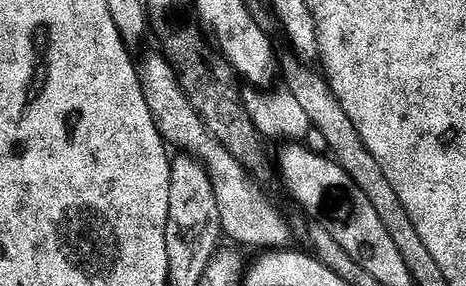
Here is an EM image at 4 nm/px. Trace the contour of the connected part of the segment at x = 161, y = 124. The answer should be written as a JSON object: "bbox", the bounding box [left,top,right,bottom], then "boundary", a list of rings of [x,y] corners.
{"bbox":[137,51,291,251],"boundary":[[[152,51],[140,60],[138,58],[137,70],[149,115],[153,117],[153,123],[164,142],[171,147],[176,145],[179,151],[198,161],[211,180],[222,232],[227,237],[231,236],[237,244],[252,245],[258,251],[279,251],[290,246],[287,244],[291,241],[291,229],[287,226],[282,211],[251,182],[252,174],[243,169],[225,146],[209,133],[183,94],[181,83],[163,54]]]}

